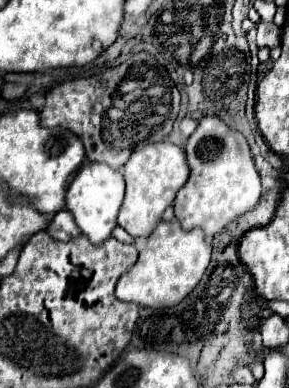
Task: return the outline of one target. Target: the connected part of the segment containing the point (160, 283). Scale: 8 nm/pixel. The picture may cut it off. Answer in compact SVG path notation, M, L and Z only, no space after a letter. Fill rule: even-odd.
M161 221L147 239L147 247L139 253L135 267L117 283L117 299L133 301L139 307L175 307L199 285L211 261L211 245L205 241L203 231L183 231L179 221Z

